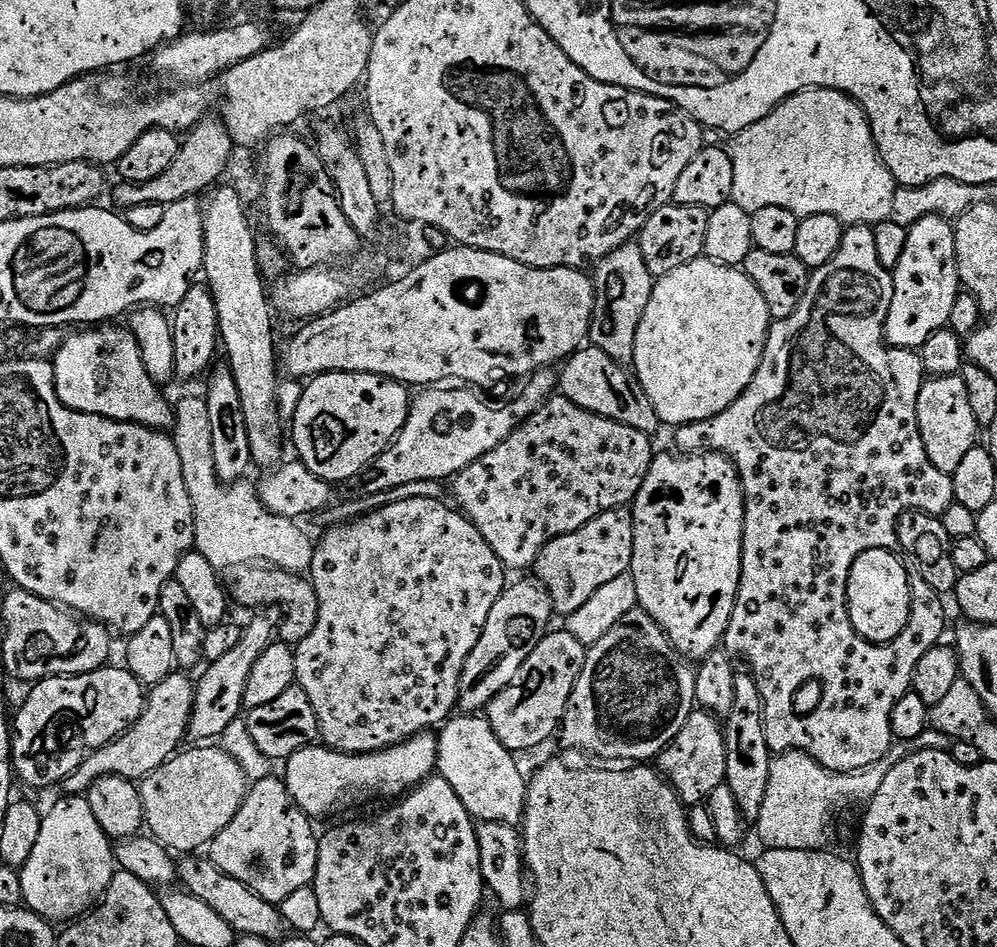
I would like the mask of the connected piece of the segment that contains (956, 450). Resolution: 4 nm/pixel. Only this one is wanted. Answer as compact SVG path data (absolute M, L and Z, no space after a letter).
M961 375L925 379L918 394L918 426L930 462L934 462L934 466L938 466L938 470L943 472L956 472L962 458L966 458L966 454L970 454L970 450L978 444L978 425L970 407L966 382Z

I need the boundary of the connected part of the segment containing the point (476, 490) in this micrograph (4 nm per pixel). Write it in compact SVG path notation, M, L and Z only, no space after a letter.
M562 394L553 395L552 399L545 402L529 420L518 425L510 434L510 438L506 438L506 442L494 446L494 450L490 450L490 454L478 458L478 462L466 466L466 470L462 470L454 477L450 487L452 487L453 494L456 495L455 507L467 516L471 524L482 534L482 538L486 538L486 542L492 547L494 554L498 554L505 569L512 571L513 568L516 572L522 571L523 568L531 569L535 565L540 551L554 538L570 534L574 530L586 526L586 522L598 518L602 513L613 512L615 508L623 508L635 501L638 490L642 490L642 482L652 470L654 449L648 440L651 440L649 433L639 432L630 426L622 426L610 418L594 414L590 410L570 402Z

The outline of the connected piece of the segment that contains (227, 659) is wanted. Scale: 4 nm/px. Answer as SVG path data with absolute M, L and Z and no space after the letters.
M260 614L253 616L256 617L248 625L246 623L243 625L238 638L238 646L234 646L230 654L211 661L207 665L208 669L205 667L199 673L201 674L200 680L198 676L195 681L196 693L187 735L187 739L192 740L193 745L204 746L209 742L219 741L224 735L226 726L230 726L230 722L241 719L245 711L244 695L246 694L246 682L250 679L250 670L254 670L254 662L262 658L262 650L266 650L274 643L274 628L271 628L260 617Z

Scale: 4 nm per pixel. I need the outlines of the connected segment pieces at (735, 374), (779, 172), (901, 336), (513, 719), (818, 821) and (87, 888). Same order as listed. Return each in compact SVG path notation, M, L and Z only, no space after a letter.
M701 258L659 277L638 326L632 364L661 425L702 422L730 407L758 374L772 323L762 290L739 267Z
M805 88L802 92L795 92L790 98L782 101L774 111L766 114L766 118L754 122L754 126L750 126L746 130L735 133L734 140L736 140L736 145L730 148L730 155L734 162L734 174L736 175L734 202L739 208L750 214L758 210L766 210L766 206L782 206L782 210L790 210L790 214L801 218L814 214L830 214L834 218L838 218L845 226L854 224L875 226L891 217L894 194L898 187L897 182L890 174L890 170L886 170L886 166L880 161L880 151L876 149L874 134L870 130L870 122L866 118L866 114L860 109L860 104L851 100L845 92L829 88Z
M927 216L908 228L906 250L892 272L894 298L884 323L884 338L894 348L918 350L938 330L949 327L951 310L962 291L956 261L956 230L942 216Z
M566 630L549 631L534 646L530 658L522 662L522 670L514 674L514 682L506 686L488 703L486 718L502 746L513 754L528 752L557 735L563 725L570 702L570 694L582 674L582 666L588 657L588 648L574 634Z
M894 746L888 752L886 758L882 758L874 766L863 768L859 774L855 772L828 772L814 758L810 758L805 752L781 752L773 759L770 766L770 782L766 782L766 798L762 801L762 810L754 822L754 828L760 835L765 849L774 850L806 850L807 852L819 852L825 847L828 835L832 832L832 811L835 808L848 808L851 804L867 805L868 801L878 794L878 786L890 774L890 770L900 760L903 760L906 752L903 747Z
M64 794L42 816L42 830L30 858L19 869L24 904L43 920L75 921L92 911L118 871L113 841L98 826L84 794Z

